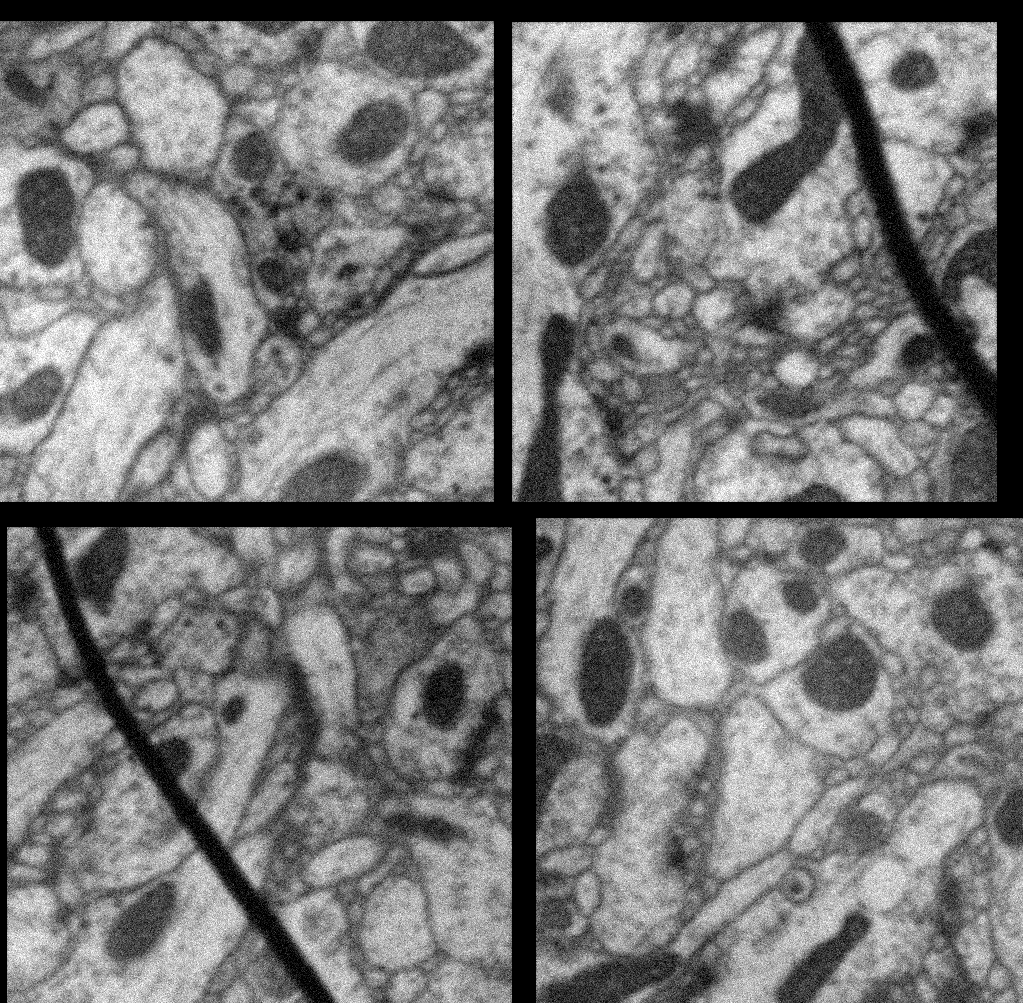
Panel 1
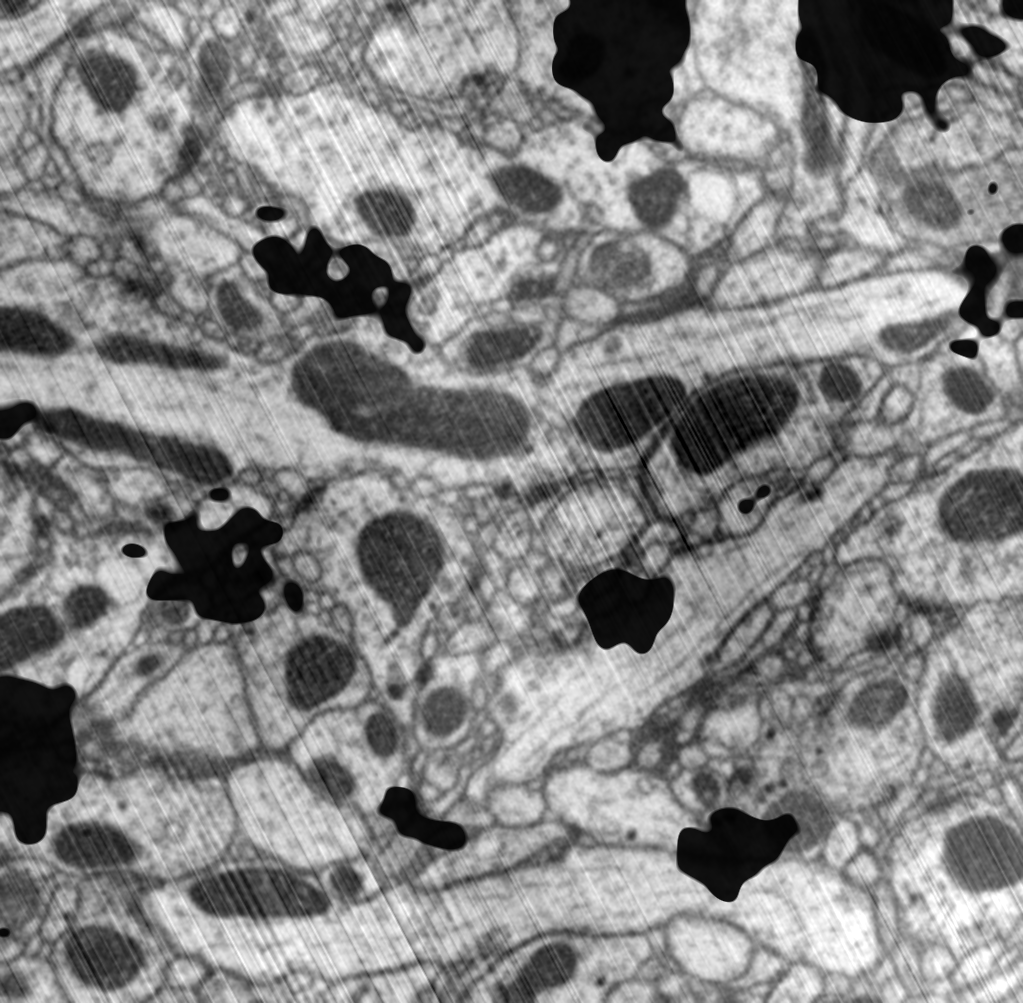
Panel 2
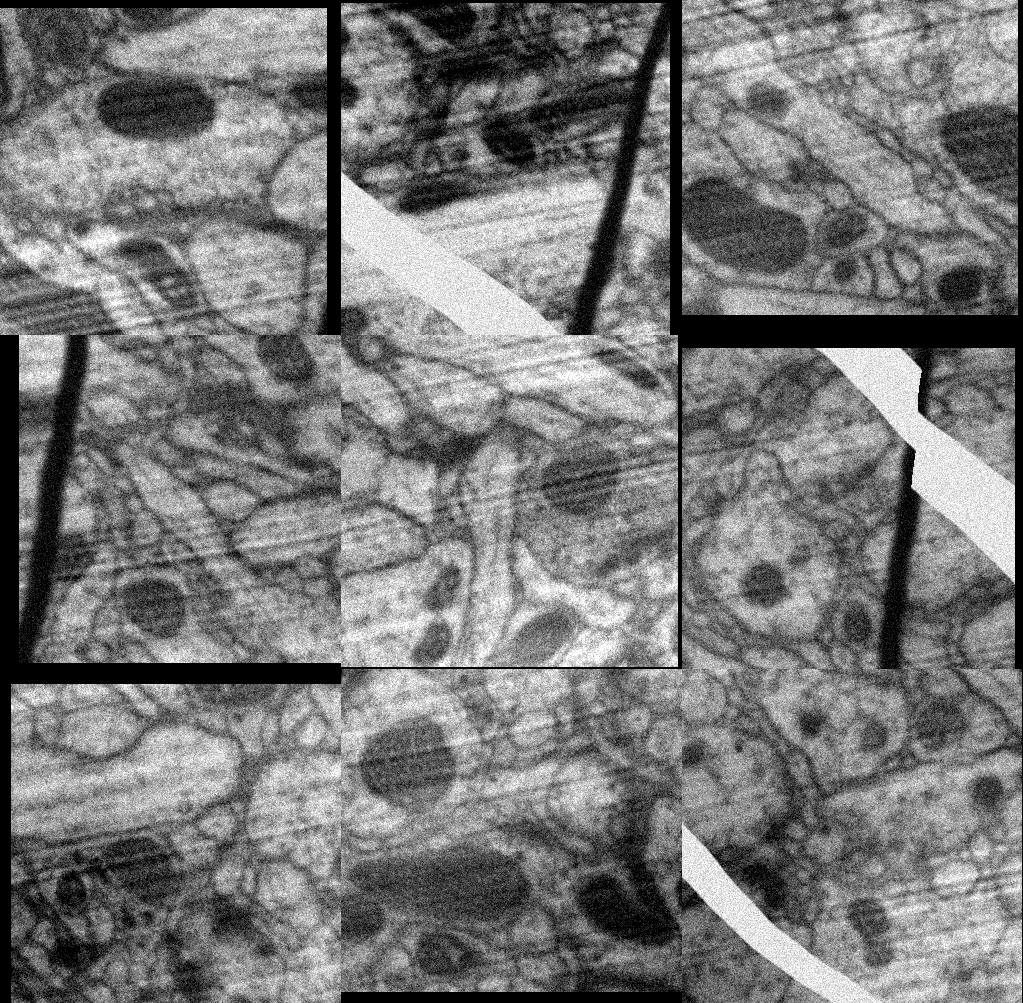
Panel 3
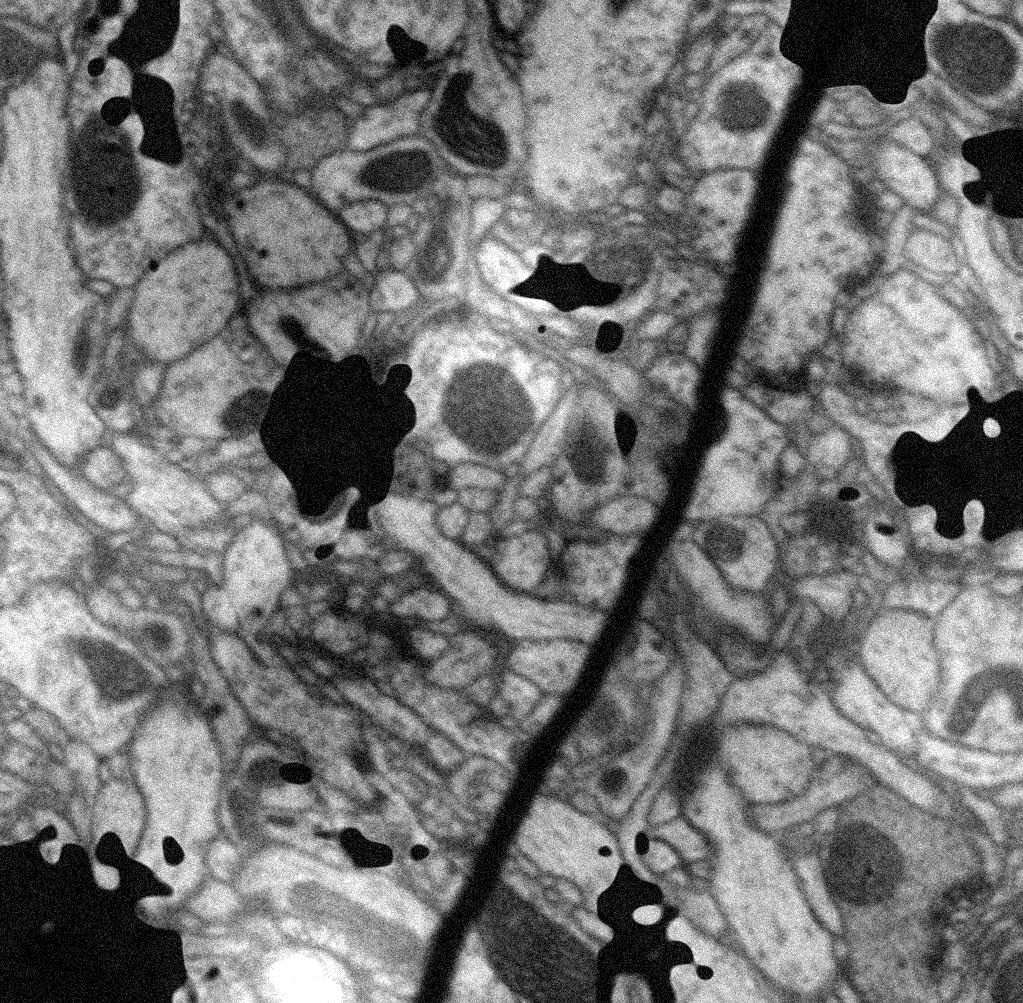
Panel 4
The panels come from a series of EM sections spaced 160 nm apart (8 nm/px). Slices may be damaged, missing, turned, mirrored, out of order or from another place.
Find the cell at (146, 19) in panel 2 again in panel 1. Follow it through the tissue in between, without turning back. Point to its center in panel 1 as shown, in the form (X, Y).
(874, 434)

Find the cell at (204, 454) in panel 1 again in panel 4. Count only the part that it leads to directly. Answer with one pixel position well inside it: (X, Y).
(222, 602)

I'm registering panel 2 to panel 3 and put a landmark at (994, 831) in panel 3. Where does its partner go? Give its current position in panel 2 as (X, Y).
(682, 169)

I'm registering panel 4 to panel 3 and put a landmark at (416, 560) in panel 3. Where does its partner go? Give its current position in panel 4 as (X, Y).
(922, 691)

